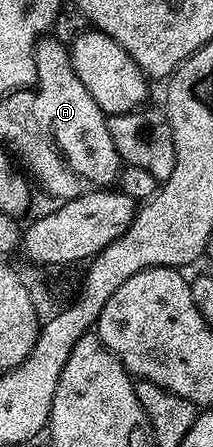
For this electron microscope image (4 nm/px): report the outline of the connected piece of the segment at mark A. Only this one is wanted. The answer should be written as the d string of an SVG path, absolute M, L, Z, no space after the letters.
M48 34L36 42L35 74L34 118L39 127L59 147L60 153L81 179L100 188L115 185L122 163L110 137L107 115L74 72L71 49L65 41Z

